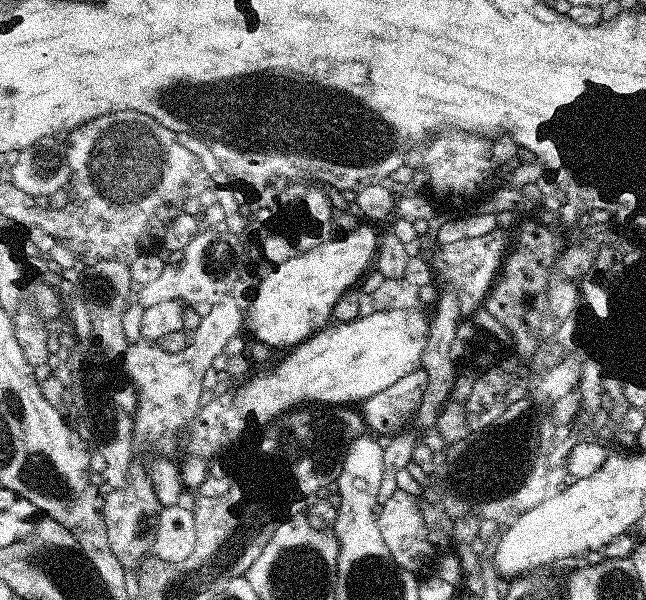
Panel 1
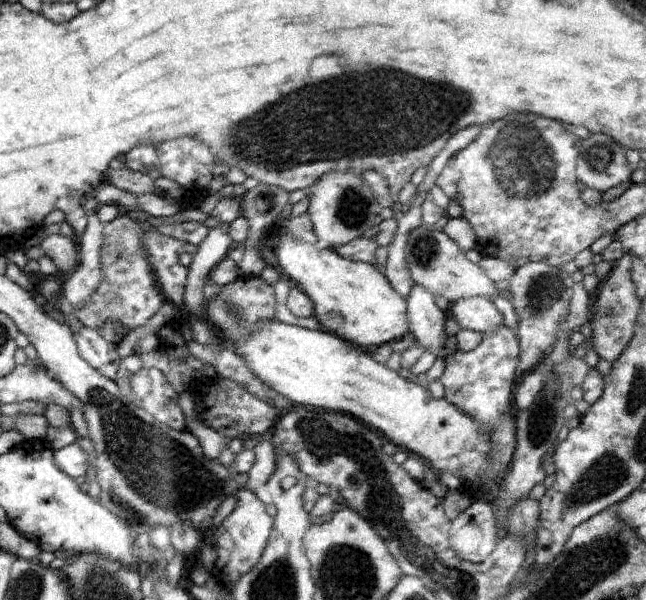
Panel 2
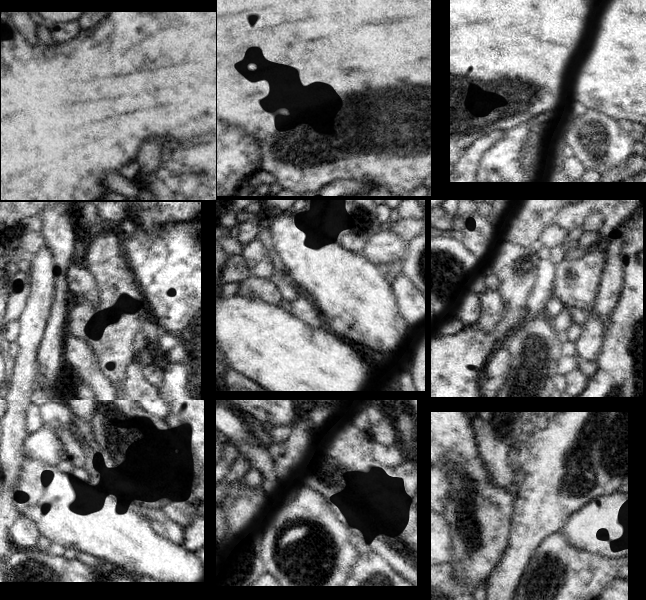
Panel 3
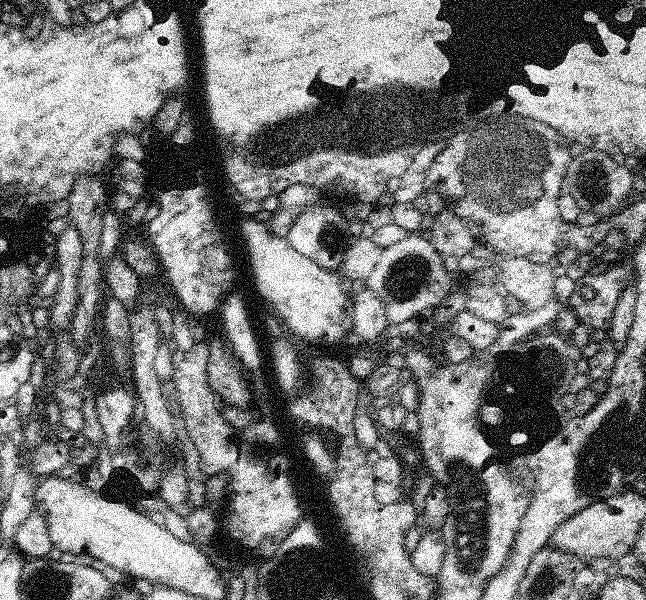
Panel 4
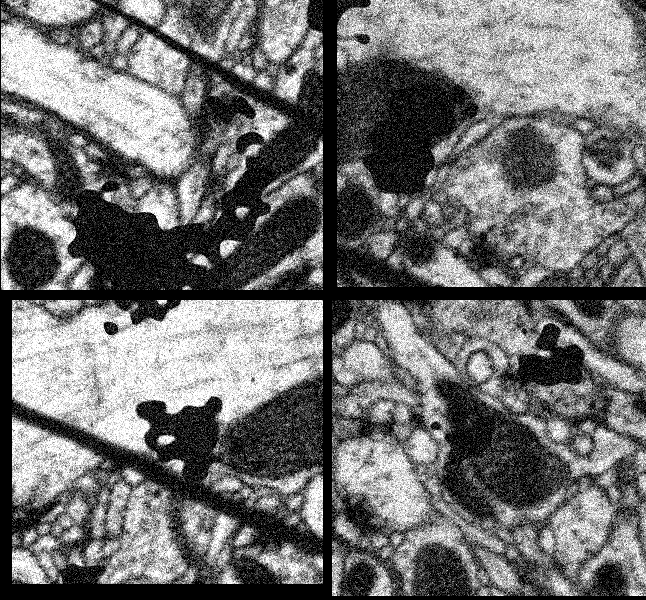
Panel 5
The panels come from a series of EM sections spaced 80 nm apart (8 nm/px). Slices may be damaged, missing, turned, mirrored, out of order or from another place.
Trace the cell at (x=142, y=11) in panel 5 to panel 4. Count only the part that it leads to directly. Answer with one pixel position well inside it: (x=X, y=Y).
(x=480, y=334)

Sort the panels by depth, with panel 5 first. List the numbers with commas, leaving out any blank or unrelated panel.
5, 2, 1, 3, 4

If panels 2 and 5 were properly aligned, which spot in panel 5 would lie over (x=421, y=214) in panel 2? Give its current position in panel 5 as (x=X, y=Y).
(x=423, y=223)

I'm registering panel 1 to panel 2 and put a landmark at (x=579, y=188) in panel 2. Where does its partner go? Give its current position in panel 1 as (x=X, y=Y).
(x=66, y=188)

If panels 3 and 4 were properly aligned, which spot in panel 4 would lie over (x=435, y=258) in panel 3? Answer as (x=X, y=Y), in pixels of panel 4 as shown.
(x=401, y=259)

